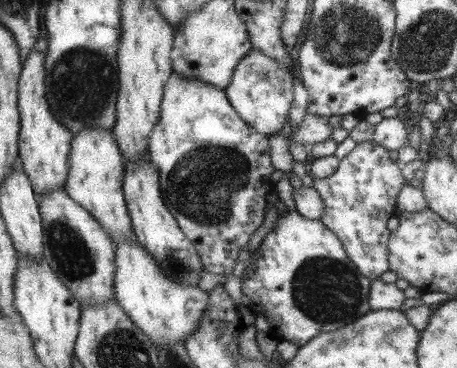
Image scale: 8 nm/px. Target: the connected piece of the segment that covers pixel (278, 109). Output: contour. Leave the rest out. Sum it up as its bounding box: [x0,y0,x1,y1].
[224,50,294,138]

